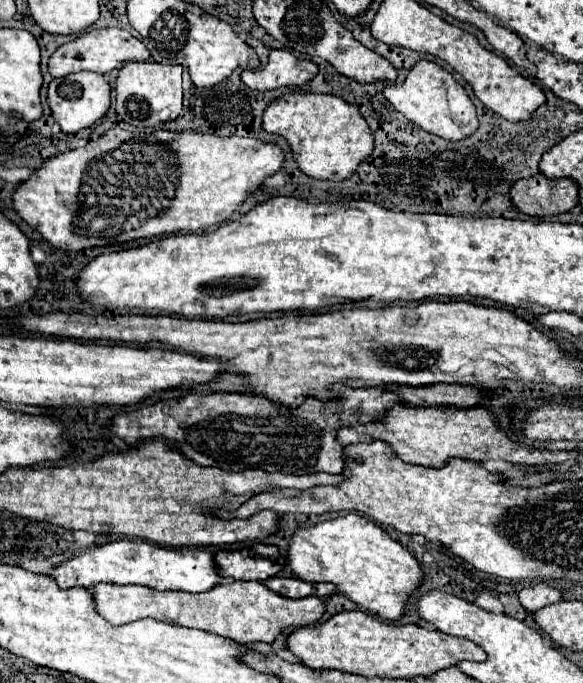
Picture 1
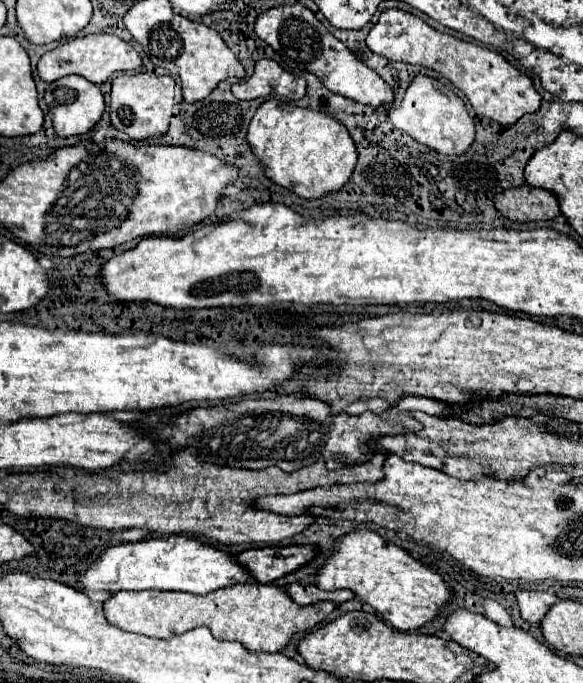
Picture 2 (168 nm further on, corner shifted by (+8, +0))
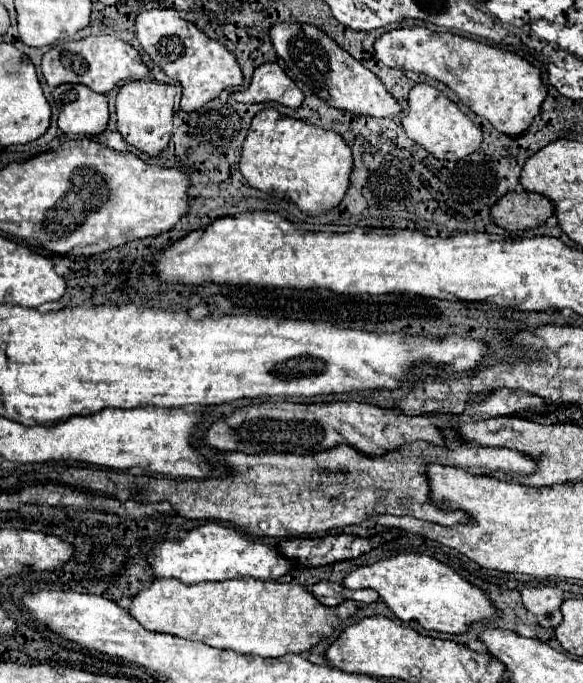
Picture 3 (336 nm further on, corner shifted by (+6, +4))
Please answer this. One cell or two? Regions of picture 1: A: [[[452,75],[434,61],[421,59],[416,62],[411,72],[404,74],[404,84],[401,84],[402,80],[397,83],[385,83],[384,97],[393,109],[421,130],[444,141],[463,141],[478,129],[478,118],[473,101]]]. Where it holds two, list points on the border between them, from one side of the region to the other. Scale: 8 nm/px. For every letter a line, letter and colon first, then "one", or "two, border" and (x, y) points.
A: one

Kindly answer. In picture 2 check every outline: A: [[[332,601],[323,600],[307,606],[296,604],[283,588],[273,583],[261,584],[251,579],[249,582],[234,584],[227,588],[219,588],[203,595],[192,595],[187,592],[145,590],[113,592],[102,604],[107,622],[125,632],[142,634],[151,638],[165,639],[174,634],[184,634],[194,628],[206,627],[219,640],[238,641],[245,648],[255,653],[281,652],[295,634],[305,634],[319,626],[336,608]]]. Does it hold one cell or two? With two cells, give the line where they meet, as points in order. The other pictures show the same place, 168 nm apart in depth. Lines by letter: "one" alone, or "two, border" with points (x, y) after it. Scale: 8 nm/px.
A: one

